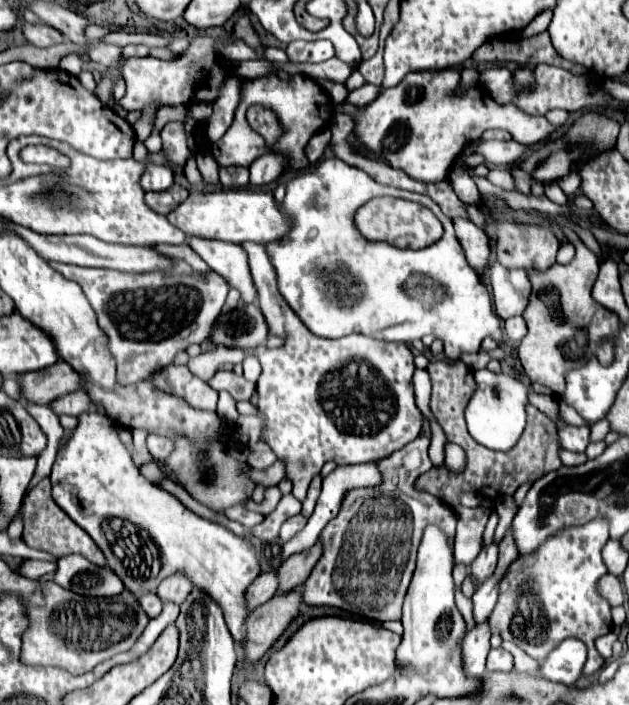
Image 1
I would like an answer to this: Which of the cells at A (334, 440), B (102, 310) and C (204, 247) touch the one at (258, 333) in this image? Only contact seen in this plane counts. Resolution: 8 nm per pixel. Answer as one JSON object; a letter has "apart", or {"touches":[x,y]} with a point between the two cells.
{"A":{"touches":[263,316]},"B":{"touches":[212,325]},"C":{"touches":[249,303]}}

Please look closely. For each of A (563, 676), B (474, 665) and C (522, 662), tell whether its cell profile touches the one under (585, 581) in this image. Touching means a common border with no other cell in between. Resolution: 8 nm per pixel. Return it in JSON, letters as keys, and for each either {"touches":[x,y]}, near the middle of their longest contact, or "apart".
{"A":{"touches":[567,638]},"B":{"touches":[489,628]},"C":{"touches":[521,649]}}

